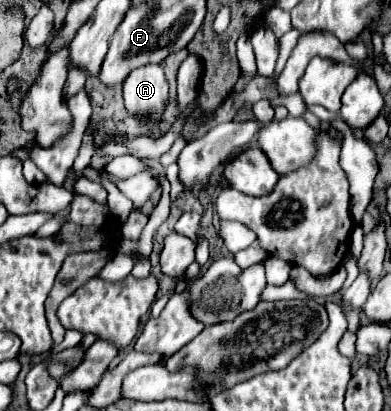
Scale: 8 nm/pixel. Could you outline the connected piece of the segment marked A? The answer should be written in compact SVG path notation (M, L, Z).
M146 64L132 70L122 82L124 102L134 116L160 118L168 98L168 82L158 64Z

